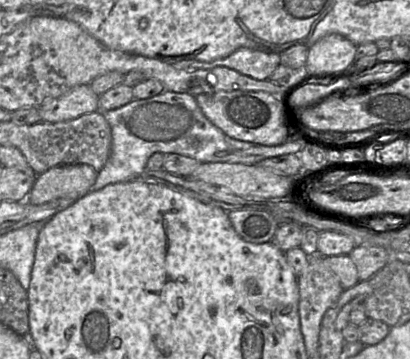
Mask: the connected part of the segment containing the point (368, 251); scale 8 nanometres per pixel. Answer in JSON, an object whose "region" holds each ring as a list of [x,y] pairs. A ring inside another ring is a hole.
{"region":[[[374,245],[355,246],[348,255],[356,265],[359,281],[370,279],[393,257],[387,249]]]}

